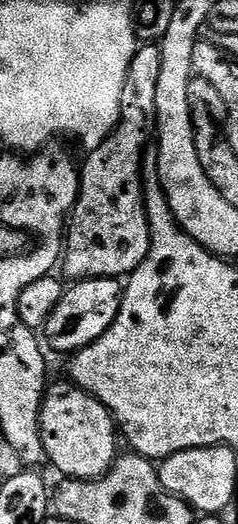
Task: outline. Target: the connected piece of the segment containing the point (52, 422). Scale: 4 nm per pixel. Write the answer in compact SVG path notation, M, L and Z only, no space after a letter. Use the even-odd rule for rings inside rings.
M72 383L57 385L54 389L52 386L46 392L45 400L41 402L41 438L49 456L48 464L54 465L62 473L62 478L95 481L98 477L104 477L119 456L116 436L118 437L118 434L115 432L113 414L102 401L98 401L91 394L83 392Z

